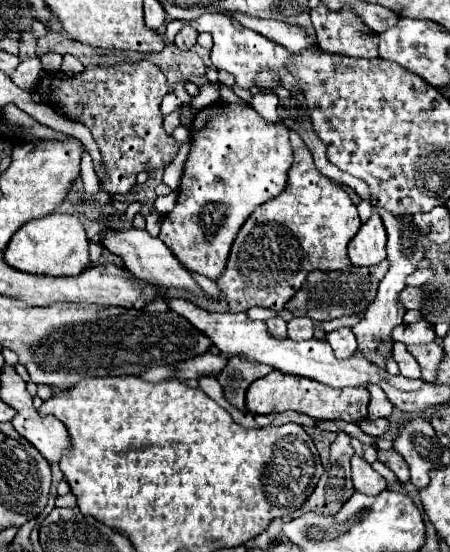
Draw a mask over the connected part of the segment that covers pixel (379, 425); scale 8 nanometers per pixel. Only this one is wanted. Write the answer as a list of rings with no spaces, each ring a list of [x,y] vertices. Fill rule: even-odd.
[[[363,419],[363,421],[359,421],[357,425],[359,425],[359,429],[361,429],[363,433],[367,433],[367,435],[371,435],[371,437],[379,437],[379,435],[383,435],[383,433],[387,431],[389,419],[375,419],[375,421]]]

